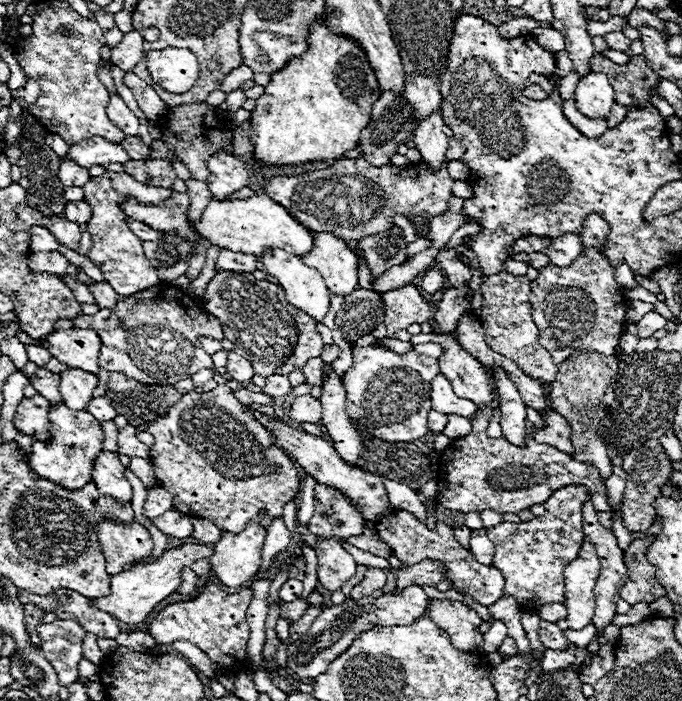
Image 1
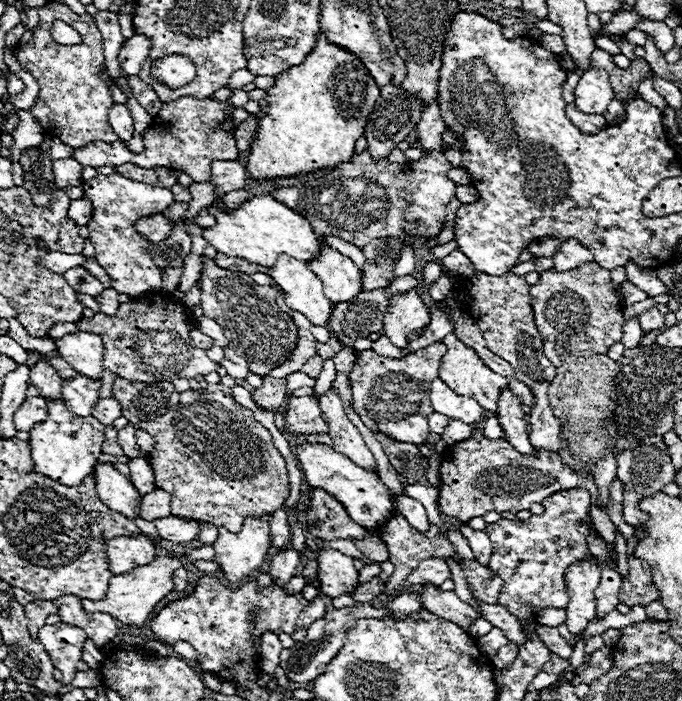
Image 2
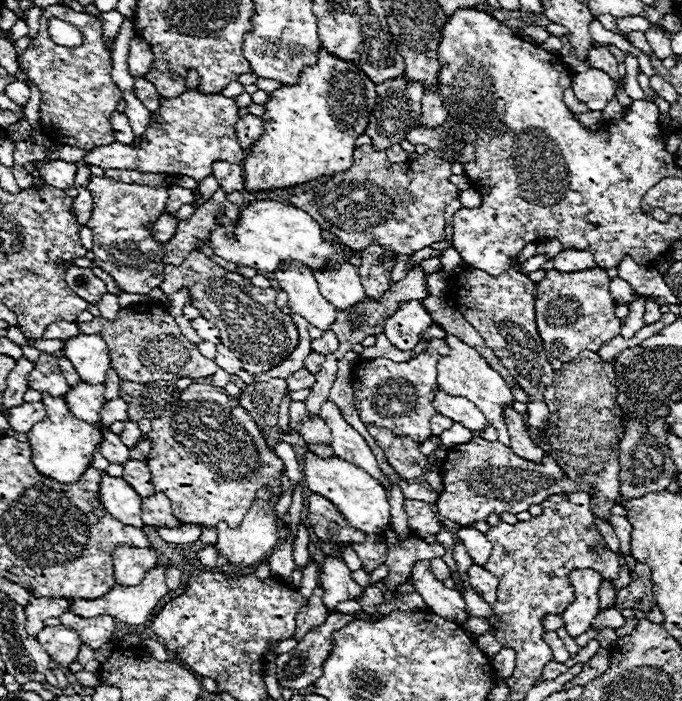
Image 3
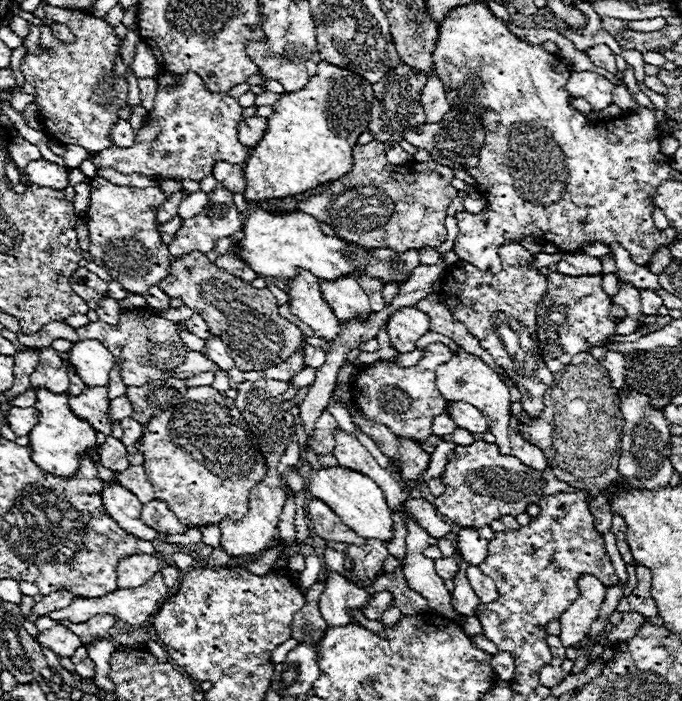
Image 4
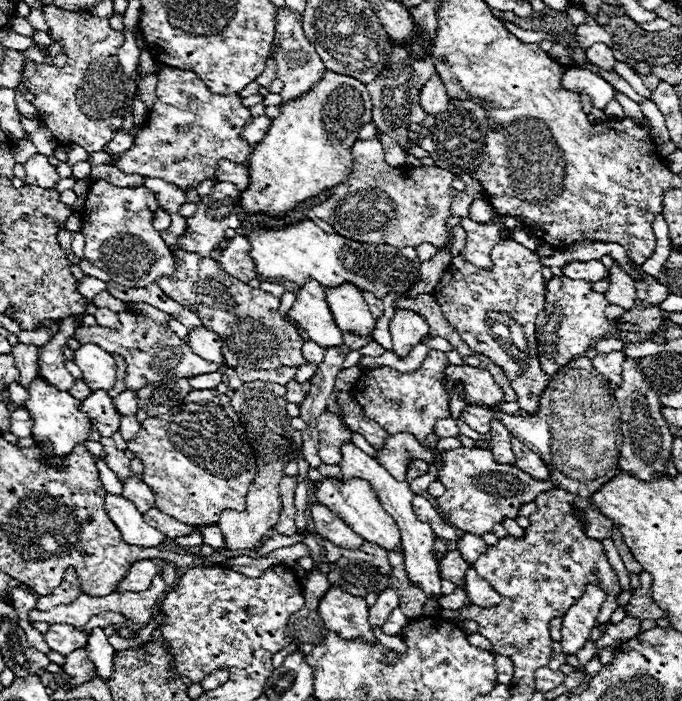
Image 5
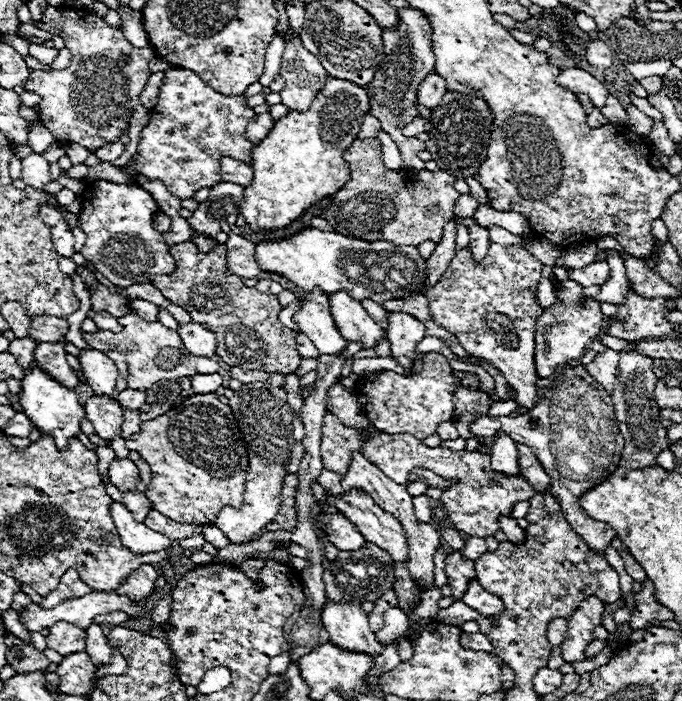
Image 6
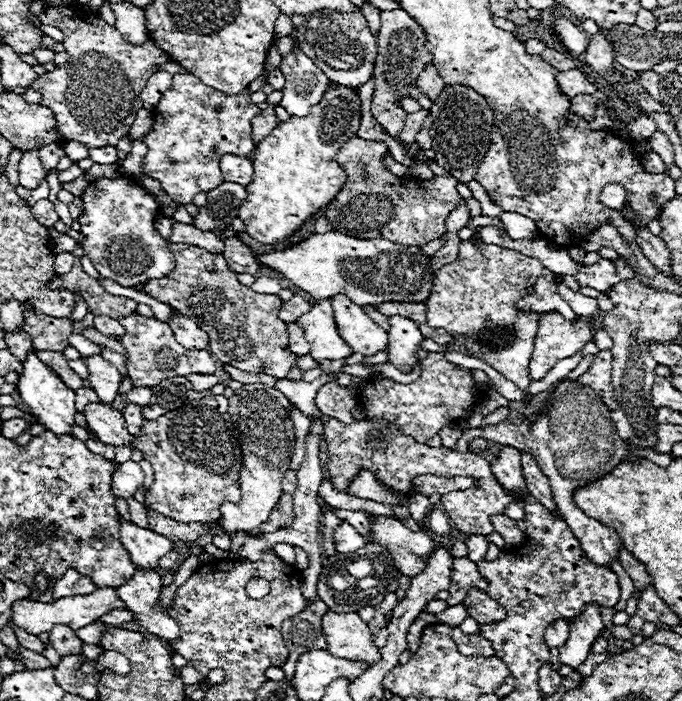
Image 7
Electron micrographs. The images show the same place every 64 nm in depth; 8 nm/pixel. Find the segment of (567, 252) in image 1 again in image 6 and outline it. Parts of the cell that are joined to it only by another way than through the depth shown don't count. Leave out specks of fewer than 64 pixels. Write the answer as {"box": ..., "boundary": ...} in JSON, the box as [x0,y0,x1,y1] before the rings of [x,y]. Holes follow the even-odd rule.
{"box":[568,262,610,286],"boundary":[[[592,262],[584,268],[568,270],[568,278],[582,286],[602,286],[610,278],[610,268],[608,262]]]}

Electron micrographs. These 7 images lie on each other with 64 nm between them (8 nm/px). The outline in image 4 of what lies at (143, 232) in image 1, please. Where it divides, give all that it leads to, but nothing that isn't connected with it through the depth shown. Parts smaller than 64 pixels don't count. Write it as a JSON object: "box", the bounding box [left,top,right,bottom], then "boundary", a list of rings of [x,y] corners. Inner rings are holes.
{"box":[158,216,182,244],"boundary":[[[174,216],[168,224],[158,226],[158,232],[160,232],[160,236],[162,236],[162,240],[164,240],[166,244],[170,244],[170,240],[174,240],[174,234],[178,232],[180,222],[182,222],[182,218],[180,218],[180,216]]]}

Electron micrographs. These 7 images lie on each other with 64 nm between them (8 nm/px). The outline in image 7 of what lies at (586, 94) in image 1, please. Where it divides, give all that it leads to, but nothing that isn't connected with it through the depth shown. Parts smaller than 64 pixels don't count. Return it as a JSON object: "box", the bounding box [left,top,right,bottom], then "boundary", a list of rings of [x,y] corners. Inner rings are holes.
{"box":[556,70,596,98],"boundary":[[[580,70],[558,72],[556,84],[562,88],[562,94],[566,94],[568,98],[578,96],[580,92],[586,92],[586,94],[594,94],[594,92],[596,92],[594,84],[590,84],[590,82],[584,78],[584,74],[582,74]]]}

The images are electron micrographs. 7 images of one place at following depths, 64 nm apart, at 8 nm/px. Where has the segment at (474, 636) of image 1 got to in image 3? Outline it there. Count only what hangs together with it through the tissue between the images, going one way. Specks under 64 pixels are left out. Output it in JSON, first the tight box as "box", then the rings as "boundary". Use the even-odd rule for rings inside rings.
{"box":[408,560,468,624],"boundary":[[[416,560],[410,572],[408,582],[414,586],[414,590],[424,598],[426,610],[432,614],[438,614],[446,620],[452,620],[456,624],[466,622],[468,614],[464,610],[464,602],[456,590],[446,588],[430,570],[430,560]]]}

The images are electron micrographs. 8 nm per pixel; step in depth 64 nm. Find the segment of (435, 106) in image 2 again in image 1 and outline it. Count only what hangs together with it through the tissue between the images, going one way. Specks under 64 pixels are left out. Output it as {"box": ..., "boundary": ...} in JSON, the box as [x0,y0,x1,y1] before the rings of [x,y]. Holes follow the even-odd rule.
{"box":[414,112,448,168],"boundary":[[[432,112],[418,124],[414,132],[414,144],[420,150],[422,160],[426,160],[426,164],[434,164],[434,168],[440,168],[440,164],[446,162],[444,152],[448,148],[448,136],[442,130],[442,116],[438,112]]]}

